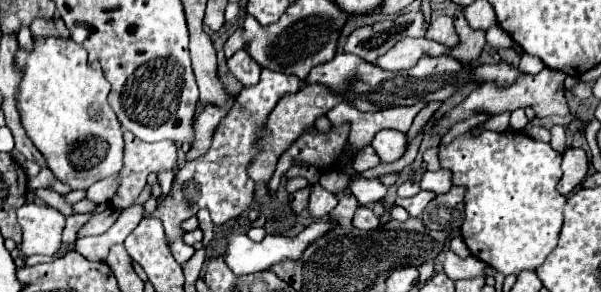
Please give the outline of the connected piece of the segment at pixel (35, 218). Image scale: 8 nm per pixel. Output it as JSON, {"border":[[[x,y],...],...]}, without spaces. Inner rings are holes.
{"border":[[[36,201],[24,203],[18,209],[18,223],[24,231],[20,251],[24,255],[54,255],[60,249],[64,215],[50,205]]]}

